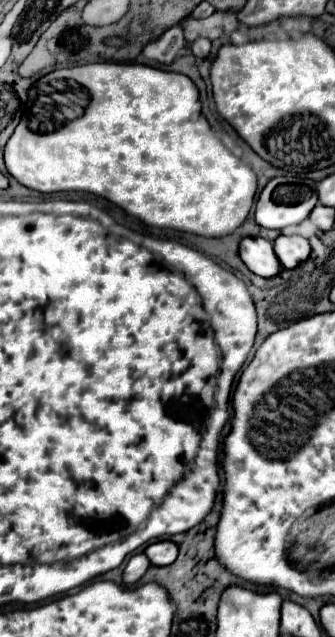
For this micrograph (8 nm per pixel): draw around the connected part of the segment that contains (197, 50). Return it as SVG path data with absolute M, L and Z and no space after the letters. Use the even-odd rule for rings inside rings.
M200 37L192 42L192 54L200 59L205 59L210 55L211 41L207 38Z

